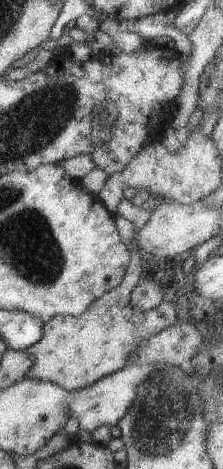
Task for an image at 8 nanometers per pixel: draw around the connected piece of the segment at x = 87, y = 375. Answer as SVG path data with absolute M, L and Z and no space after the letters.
M134 228L134 241L132 242L130 261L121 282L107 292L104 292L96 298L89 306L79 315L55 315L42 324L42 336L32 345L25 348L34 359L30 364L26 376L23 378L37 379L40 381L49 381L59 385L65 390L72 391L86 386L99 380L102 376L111 374L121 367L125 366L128 354L142 341L149 338L153 333L167 328L170 324L175 323L175 312L173 309L173 296L165 294L163 300L152 309L144 313L136 313L129 306L130 292L132 287L144 276L144 265L139 260L138 246L136 245L136 228Z

